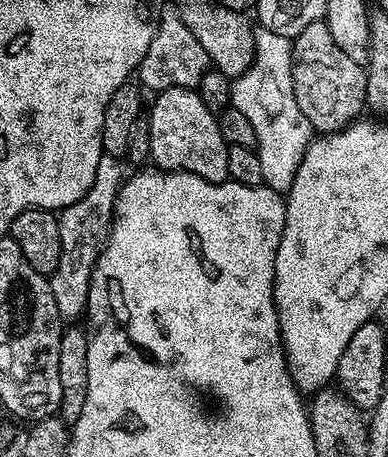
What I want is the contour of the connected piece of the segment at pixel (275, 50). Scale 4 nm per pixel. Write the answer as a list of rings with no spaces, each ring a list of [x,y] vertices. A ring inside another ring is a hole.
[[[259,28],[255,32],[254,47],[253,63],[248,71],[239,76],[242,85],[246,85],[246,89],[238,89],[238,93],[246,93],[246,97],[238,97],[238,101],[231,106],[238,110],[246,109],[246,113],[250,113],[250,117],[254,117],[251,124],[255,133],[260,167],[263,168],[263,184],[272,190],[286,193],[289,192],[296,171],[299,170],[299,163],[303,158],[304,151],[313,140],[314,132],[308,123],[308,119],[305,118],[304,113],[300,111],[300,107],[296,104],[295,92],[292,89],[292,70],[286,69],[286,57],[293,54],[293,42],[290,41],[288,44],[282,45],[282,41],[278,41],[276,32]],[[250,93],[266,93],[266,97],[250,97]]]

